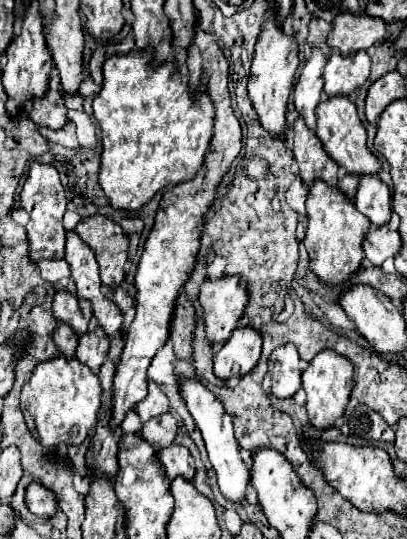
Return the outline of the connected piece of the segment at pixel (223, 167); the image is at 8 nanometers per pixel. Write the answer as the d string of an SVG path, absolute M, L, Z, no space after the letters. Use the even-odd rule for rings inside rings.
M195 26L195 36L191 42L191 48L187 48L187 68L189 68L189 84L197 86L201 78L201 70L205 68L209 72L209 96L215 102L217 116L215 116L215 128L211 138L211 148L205 156L205 162L201 170L187 182L179 182L173 188L165 190L157 216L155 226L145 242L145 250L135 274L135 288L137 288L137 314L131 326L127 328L125 336L125 348L121 354L121 360L117 364L115 372L115 360L107 358L101 366L99 380L101 380L101 408L97 416L97 428L91 438L91 446L87 450L87 468L91 468L91 474L105 474L113 478L117 474L117 444L121 438L121 428L115 428L121 424L125 414L147 396L147 368L153 360L153 356L159 352L159 348L165 346L169 340L169 326L171 316L175 310L175 300L179 298L181 286L189 280L195 264L197 254L201 246L203 226L205 226L205 214L211 210L215 202L217 188L223 180L223 176L229 172L233 160L241 152L241 124L231 108L231 96L227 90L227 78L229 78L229 62L223 54L223 48L215 40L213 34L207 34ZM111 400L113 400L113 420L111 420ZM111 420L111 430L109 428Z

